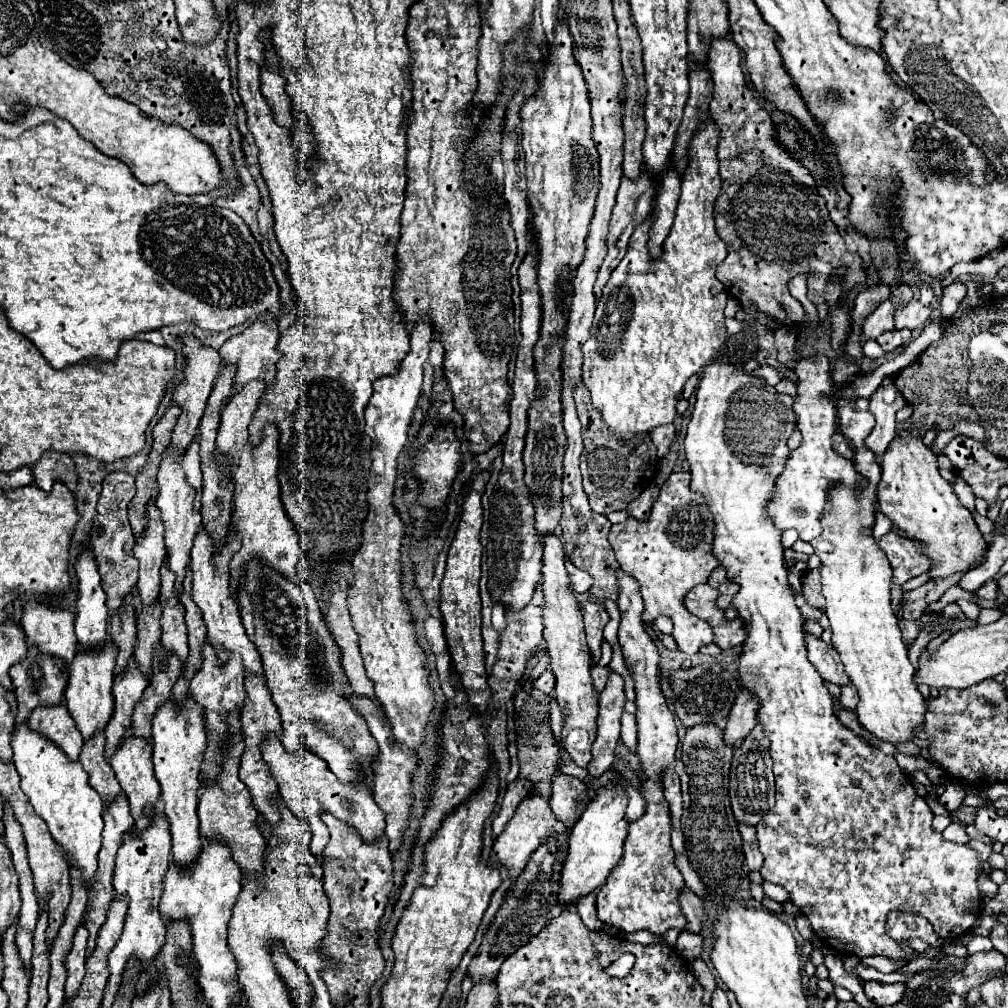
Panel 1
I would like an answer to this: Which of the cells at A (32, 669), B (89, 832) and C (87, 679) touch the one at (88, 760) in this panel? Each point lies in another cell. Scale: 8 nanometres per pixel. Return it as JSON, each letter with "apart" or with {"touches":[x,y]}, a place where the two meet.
{"A":"apart","B":{"touches":[90,784]},"C":{"touches":[94,735]}}

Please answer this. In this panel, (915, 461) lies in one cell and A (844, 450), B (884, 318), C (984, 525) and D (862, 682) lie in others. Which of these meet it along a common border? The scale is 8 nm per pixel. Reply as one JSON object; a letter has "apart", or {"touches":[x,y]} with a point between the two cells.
{"A":"apart","B":"apart","C":{"touches":[978,527]},"D":{"touches":[878,482]}}

